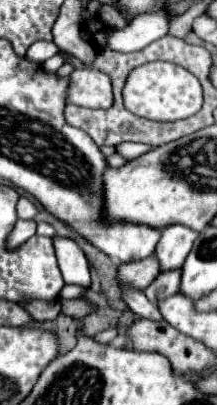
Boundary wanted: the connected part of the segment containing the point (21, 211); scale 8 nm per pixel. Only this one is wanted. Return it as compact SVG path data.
M21 197L19 203L17 203L17 217L19 217L19 219L33 219L35 215L37 215L35 203L31 203L29 199Z

